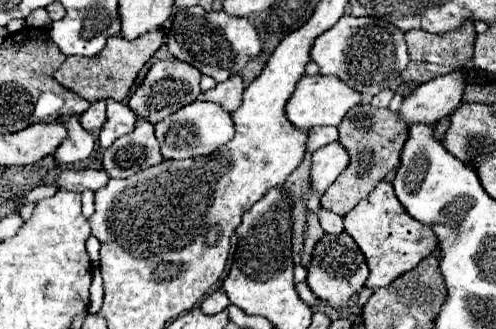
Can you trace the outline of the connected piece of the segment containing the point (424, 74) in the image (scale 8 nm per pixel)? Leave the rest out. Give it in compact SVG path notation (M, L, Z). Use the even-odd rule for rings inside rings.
M464 22L464 26L460 30L448 32L442 36L428 34L424 30L410 30L406 34L410 62L408 62L406 70L402 72L402 80L412 82L412 84L424 84L436 76L464 68L466 62L472 60L472 56L474 56L474 38L476 38L476 32L474 32L472 22Z

